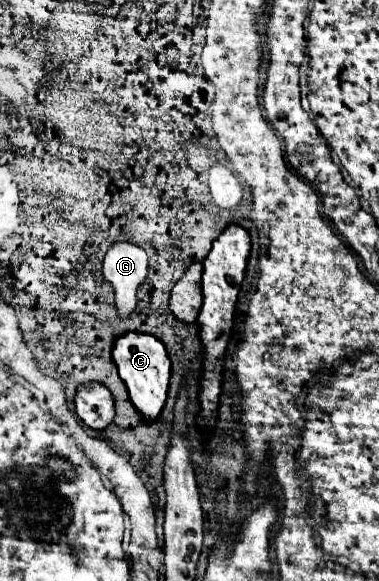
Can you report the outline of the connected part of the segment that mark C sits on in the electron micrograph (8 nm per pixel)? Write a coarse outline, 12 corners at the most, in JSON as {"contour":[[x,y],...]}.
{"contour":[[125,333],[113,361],[145,421],[161,415],[171,361],[153,335]]}

